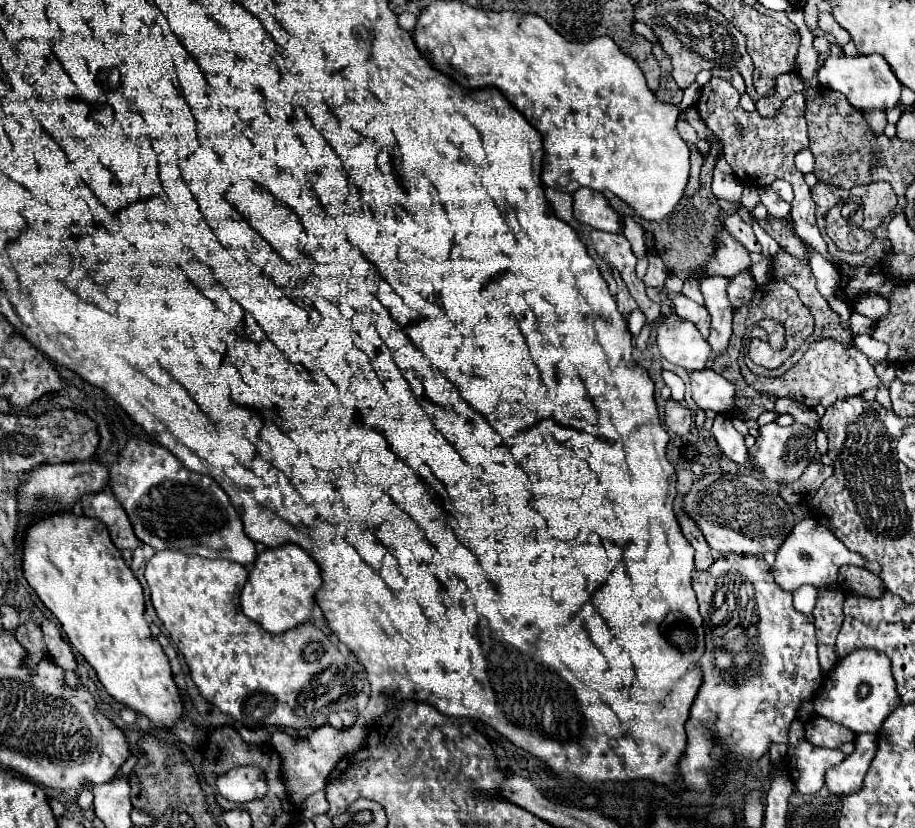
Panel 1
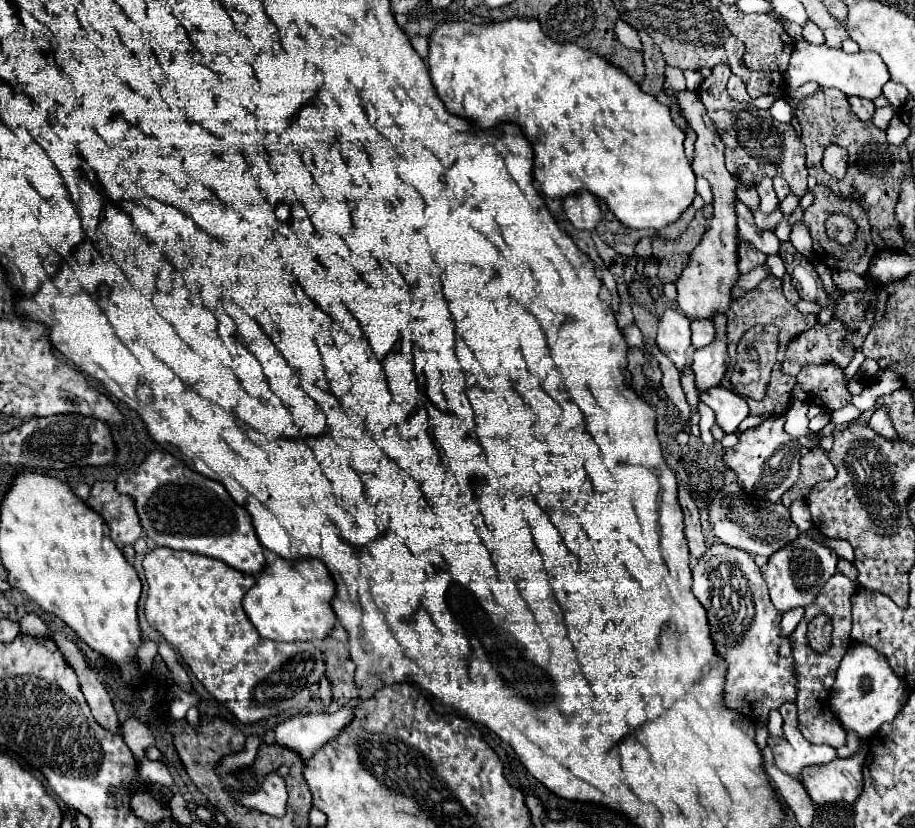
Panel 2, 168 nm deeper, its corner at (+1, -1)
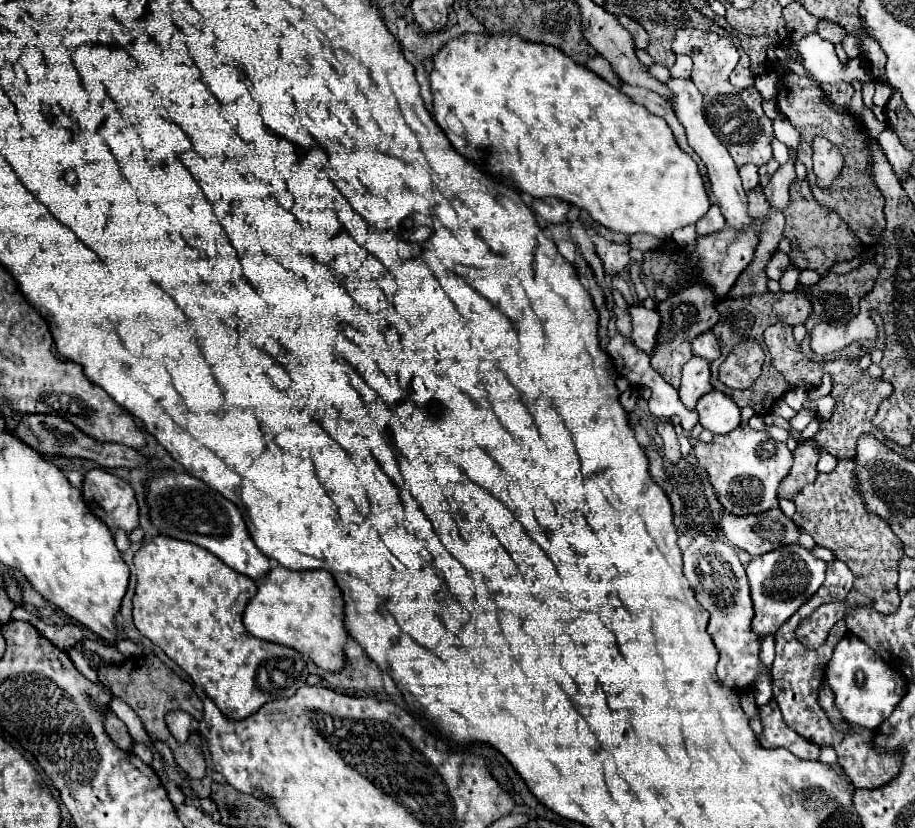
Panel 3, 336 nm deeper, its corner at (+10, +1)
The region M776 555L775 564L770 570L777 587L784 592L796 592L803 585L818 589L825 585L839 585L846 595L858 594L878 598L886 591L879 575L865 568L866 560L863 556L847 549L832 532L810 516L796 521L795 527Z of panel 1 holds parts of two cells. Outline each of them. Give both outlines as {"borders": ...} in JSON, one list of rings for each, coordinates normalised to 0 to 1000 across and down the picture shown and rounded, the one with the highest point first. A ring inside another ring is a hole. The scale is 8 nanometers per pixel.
{"borders":[[[[885,623],[870,629],[869,636],[848,670],[847,681],[842,685],[844,696],[854,714],[863,716],[870,715],[878,707],[886,707],[894,711],[902,707],[914,707],[919,684],[932,681],[945,685],[946,680],[943,671],[926,663],[909,643]]],[[[932,681],[921,682],[917,686],[914,707],[917,707],[925,719],[938,717],[960,722],[965,720],[968,714],[961,694],[958,696],[945,685]]]]}

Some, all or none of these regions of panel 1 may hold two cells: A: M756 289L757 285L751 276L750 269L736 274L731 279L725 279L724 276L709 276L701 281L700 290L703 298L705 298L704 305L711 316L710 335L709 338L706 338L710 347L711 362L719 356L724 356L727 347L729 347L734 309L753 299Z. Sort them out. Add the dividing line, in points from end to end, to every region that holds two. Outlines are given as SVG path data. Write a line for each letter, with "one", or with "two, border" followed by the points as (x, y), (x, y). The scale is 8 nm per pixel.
A: two, border (730, 279), (726, 285), (726, 294), (734, 308)

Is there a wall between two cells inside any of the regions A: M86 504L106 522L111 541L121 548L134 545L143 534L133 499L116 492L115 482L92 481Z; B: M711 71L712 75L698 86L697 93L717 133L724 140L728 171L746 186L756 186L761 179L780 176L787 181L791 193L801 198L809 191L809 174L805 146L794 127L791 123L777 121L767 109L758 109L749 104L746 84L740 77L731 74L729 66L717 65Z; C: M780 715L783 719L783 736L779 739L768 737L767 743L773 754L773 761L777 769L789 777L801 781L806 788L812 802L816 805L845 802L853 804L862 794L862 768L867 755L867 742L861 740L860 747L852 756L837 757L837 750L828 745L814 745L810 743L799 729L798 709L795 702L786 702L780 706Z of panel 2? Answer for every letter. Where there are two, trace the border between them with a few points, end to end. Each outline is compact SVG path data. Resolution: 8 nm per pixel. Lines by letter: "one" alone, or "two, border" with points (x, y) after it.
A: one
B: two, border (731, 74), (726, 84), (726, 90), (735, 100), (748, 104)
C: two, border (836, 758), (826, 763), (808, 765), (800, 773), (801, 780)

